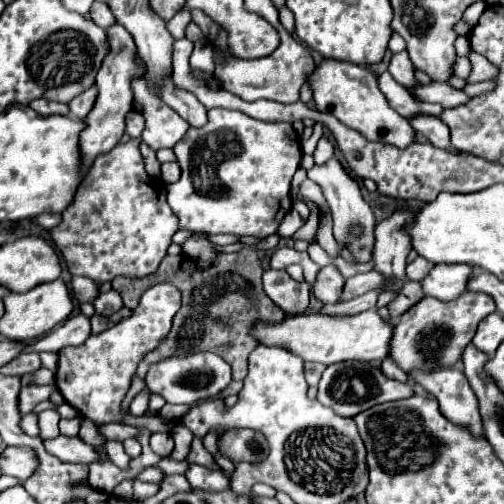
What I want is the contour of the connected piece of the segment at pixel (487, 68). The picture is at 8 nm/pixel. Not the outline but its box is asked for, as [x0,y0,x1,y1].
[468,53,498,83]

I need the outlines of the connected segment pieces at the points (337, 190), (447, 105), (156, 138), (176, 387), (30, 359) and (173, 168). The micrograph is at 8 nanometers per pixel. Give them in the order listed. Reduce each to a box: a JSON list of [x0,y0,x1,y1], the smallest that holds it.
[[308,159,376,263],[414,83,470,109],[132,79,190,151],[144,353,232,405],[2,351,40,375],[162,161,180,183]]

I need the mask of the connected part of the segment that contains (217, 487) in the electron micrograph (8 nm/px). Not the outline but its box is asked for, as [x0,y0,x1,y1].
[186,465,230,491]

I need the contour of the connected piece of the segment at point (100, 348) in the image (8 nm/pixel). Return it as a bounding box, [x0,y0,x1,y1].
[56,283,180,433]

